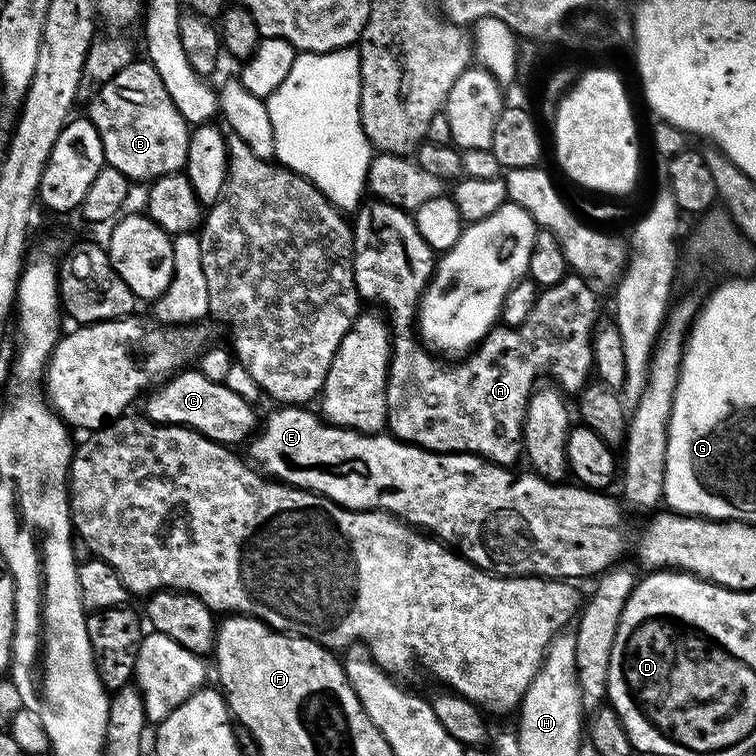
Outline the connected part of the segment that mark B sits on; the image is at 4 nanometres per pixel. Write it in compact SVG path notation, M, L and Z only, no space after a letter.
M133 60L119 71L94 94L86 110L87 119L100 135L105 165L118 170L129 181L148 182L157 176L173 175L187 165L190 126L147 60Z

